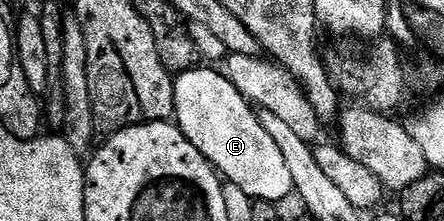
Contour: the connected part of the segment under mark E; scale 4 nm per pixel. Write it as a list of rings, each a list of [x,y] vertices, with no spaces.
[[[197,67],[189,72],[179,74],[173,85],[175,87],[175,114],[174,119],[190,143],[197,147],[220,175],[227,181],[234,183],[250,195],[253,200],[262,200],[281,204],[282,200],[292,197],[295,189],[290,171],[286,168],[286,159],[278,148],[278,143],[267,134],[262,127],[259,114],[238,91],[223,72],[216,72],[212,67]]]

